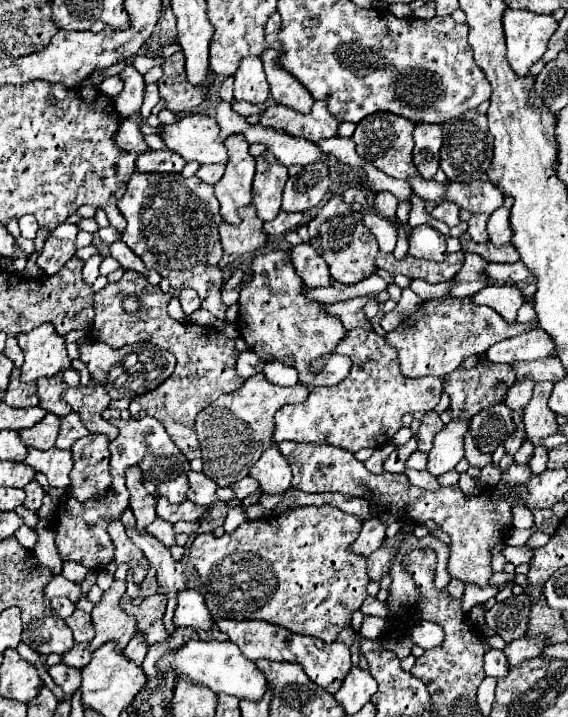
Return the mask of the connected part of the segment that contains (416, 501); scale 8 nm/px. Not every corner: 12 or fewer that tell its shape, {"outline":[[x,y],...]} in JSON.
{"outline":[[282,441],[292,487],[362,497],[404,525],[436,521],[454,579],[488,587],[512,525],[498,489],[426,491],[332,445]]}

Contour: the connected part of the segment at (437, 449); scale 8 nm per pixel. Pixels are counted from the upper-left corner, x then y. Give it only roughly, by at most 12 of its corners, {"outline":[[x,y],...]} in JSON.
{"outline":[[462,413],[434,437],[428,471],[452,471],[464,457],[470,419]]}

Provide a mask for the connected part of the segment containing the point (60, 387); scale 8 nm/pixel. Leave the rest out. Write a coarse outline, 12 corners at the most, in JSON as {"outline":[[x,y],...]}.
{"outline":[[74,369],[38,379],[40,407],[68,415],[72,407],[60,393],[76,387],[80,375]]}

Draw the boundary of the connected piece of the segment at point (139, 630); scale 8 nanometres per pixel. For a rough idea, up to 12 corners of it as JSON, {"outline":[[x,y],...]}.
{"outline":[[152,595],[140,605],[128,597],[120,607],[136,617],[136,635],[146,645],[168,639],[166,597]]}

